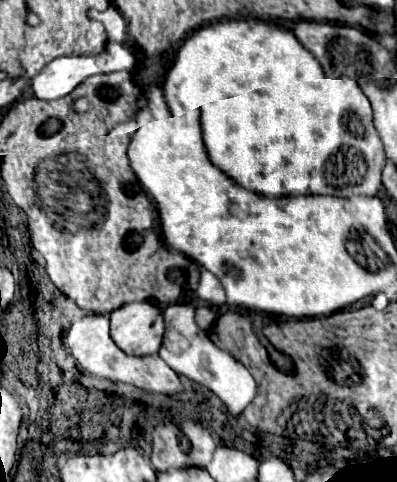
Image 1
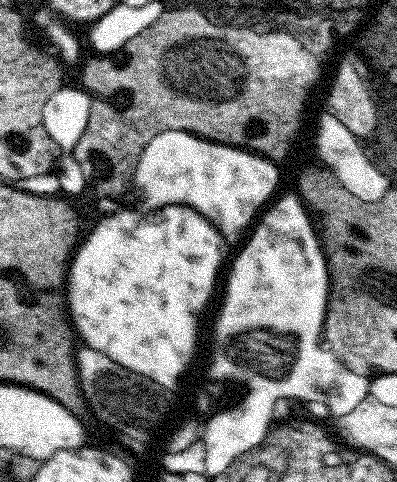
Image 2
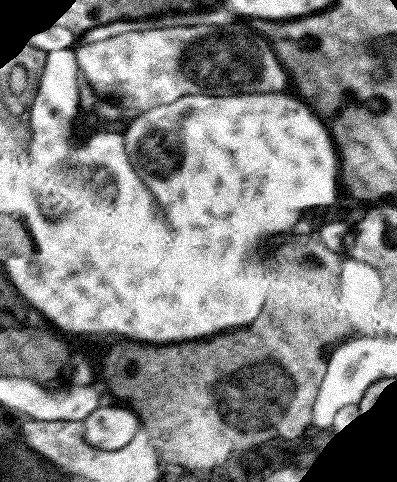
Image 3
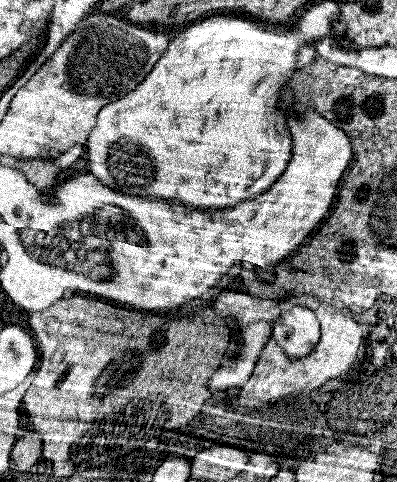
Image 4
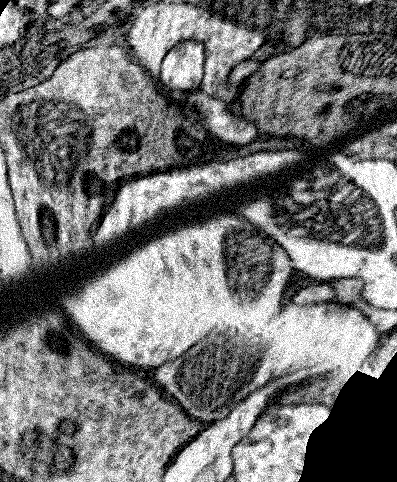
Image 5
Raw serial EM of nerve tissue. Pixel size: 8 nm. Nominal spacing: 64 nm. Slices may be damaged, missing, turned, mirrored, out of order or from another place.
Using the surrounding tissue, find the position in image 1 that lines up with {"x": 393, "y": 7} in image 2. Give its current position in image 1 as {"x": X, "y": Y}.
{"x": 59, "y": 438}

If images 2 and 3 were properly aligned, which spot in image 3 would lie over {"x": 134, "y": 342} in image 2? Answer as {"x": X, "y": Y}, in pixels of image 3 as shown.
{"x": 248, "y": 119}

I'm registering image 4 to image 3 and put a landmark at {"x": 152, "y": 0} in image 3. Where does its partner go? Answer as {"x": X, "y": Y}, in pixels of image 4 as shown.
{"x": 11, "y": 59}

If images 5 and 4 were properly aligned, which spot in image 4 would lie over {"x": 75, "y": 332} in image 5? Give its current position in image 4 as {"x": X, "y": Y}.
{"x": 229, "y": 10}

